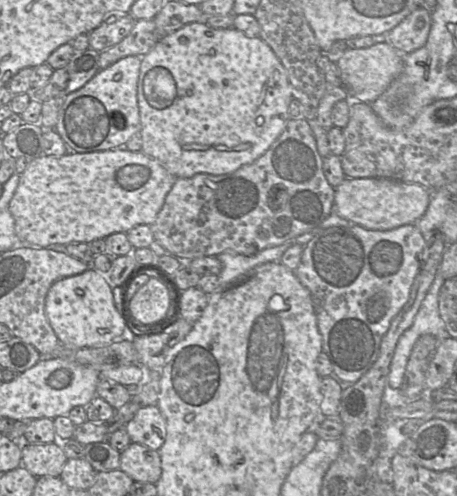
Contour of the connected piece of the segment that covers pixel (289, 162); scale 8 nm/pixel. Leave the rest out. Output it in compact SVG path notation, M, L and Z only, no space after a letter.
M290 119L282 134L261 157L236 171L224 175L200 173L190 178L176 178L151 229L155 241L182 262L223 252L251 256L316 228L334 211L334 197L335 188L324 175L323 157L317 150L309 121Z

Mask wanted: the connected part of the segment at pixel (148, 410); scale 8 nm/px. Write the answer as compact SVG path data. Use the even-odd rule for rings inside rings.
M156 404L139 409L124 428L131 442L153 450L158 450L166 438L166 420Z

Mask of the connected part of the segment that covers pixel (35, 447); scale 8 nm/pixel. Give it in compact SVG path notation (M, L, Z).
M58 439L49 444L22 444L21 466L37 478L44 476L58 477L68 458L58 444Z

